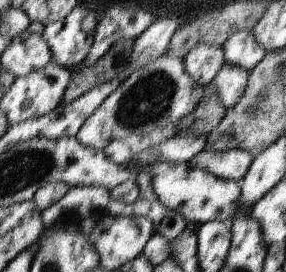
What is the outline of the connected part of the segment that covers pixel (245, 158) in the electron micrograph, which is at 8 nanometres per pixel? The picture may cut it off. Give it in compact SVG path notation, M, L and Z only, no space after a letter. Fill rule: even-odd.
M243 147L220 151L202 151L190 160L190 166L201 167L218 178L241 181L253 164L254 155Z

